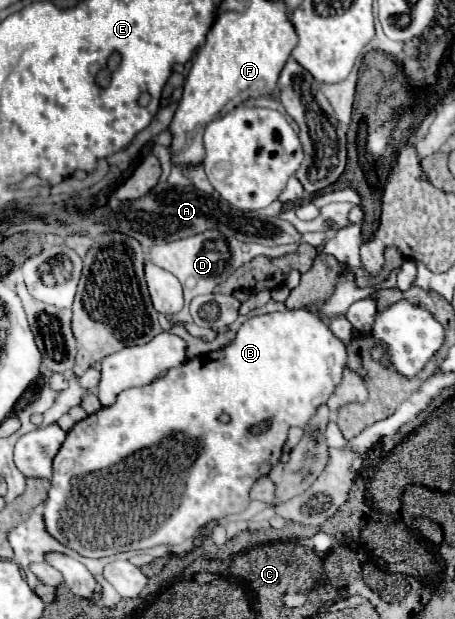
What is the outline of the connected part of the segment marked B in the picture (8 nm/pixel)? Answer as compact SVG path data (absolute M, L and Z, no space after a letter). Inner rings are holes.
M303 307L303 309L291 309L291 311L281 311L281 313L267 313L267 315L257 315L249 317L241 329L237 331L237 337L223 349L217 349L207 355L199 355L195 359L189 359L185 365L169 369L163 377L155 379L153 383L145 387L135 387L123 391L115 405L103 407L97 413L89 415L87 419L79 421L67 435L63 447L59 449L55 461L53 461L53 479L51 479L51 491L45 501L45 525L47 531L59 539L63 545L75 549L83 557L107 557L115 555L121 551L137 551L137 549L149 549L155 545L179 545L191 537L195 537L195 531L205 527L209 521L217 521L229 515L237 515L247 509L249 505L249 491L253 483L271 471L275 463L279 463L281 449L287 441L287 431L291 427L305 427L307 421L315 415L319 405L325 405L333 389L341 383L341 373L347 367L347 349L341 339L333 335L329 329L329 323L313 309L313 307ZM229 413L231 421L229 423L219 423L219 415ZM181 439L191 445L191 453L175 447L175 441Z

